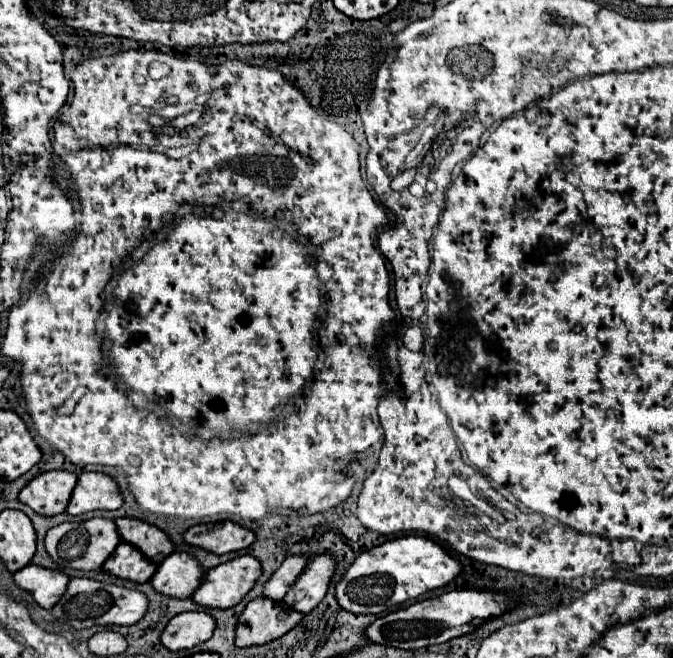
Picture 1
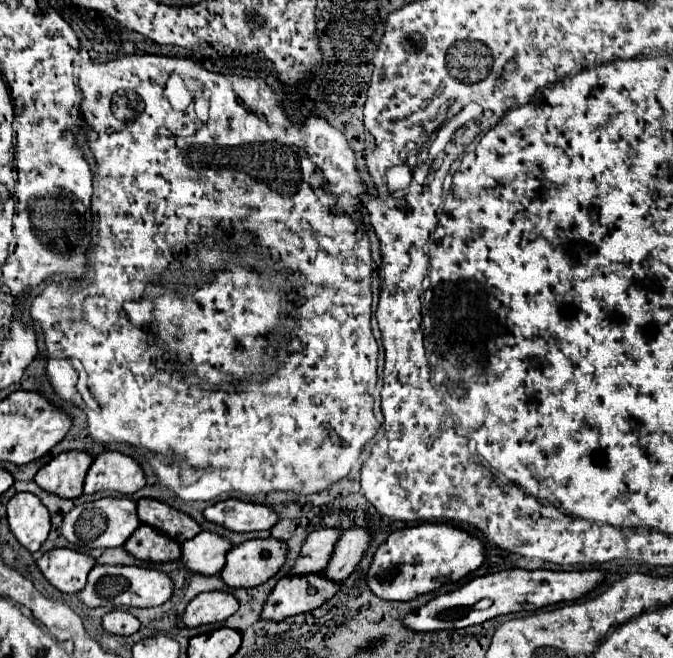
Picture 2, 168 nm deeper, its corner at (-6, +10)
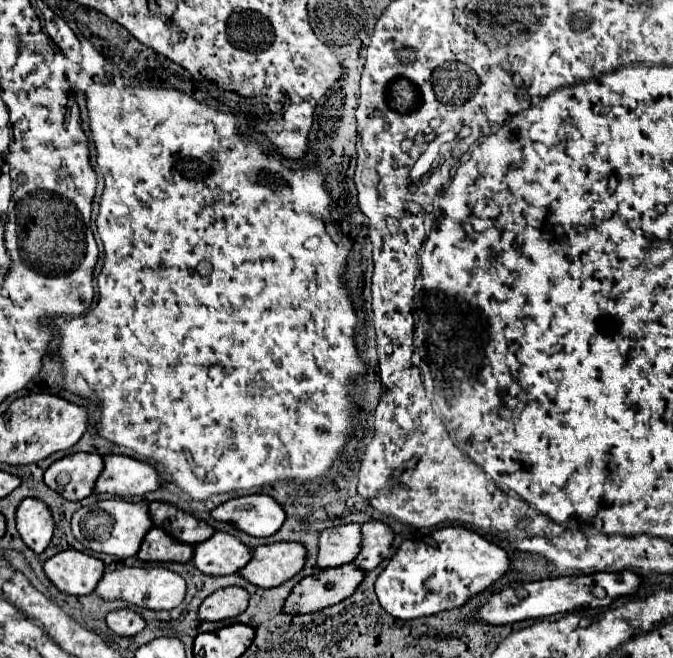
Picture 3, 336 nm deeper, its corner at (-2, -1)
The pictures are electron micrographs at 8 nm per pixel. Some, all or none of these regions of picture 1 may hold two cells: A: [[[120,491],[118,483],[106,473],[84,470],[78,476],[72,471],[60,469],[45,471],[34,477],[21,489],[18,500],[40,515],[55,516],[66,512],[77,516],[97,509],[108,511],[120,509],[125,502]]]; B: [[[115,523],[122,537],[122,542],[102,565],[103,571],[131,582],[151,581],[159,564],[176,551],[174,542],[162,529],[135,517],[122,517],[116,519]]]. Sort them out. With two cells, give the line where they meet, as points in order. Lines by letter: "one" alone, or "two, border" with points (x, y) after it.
A: two, border (78, 476), (69, 501), (65, 506), (65, 511)
B: two, border (122, 541), (130, 542), (147, 558), (158, 564)

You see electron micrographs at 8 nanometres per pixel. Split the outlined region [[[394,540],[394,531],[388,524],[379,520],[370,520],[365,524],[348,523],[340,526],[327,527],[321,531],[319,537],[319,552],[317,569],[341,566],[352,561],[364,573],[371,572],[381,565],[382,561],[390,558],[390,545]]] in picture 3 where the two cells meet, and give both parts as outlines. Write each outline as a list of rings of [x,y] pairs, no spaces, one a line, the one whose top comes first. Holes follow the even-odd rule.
[[[370,520],[361,525],[362,542],[358,556],[353,560],[364,573],[371,572],[390,558],[390,545],[394,540],[394,531],[388,524],[379,520]]]
[[[358,523],[327,527],[319,537],[317,569],[348,564],[361,549],[362,531]]]

